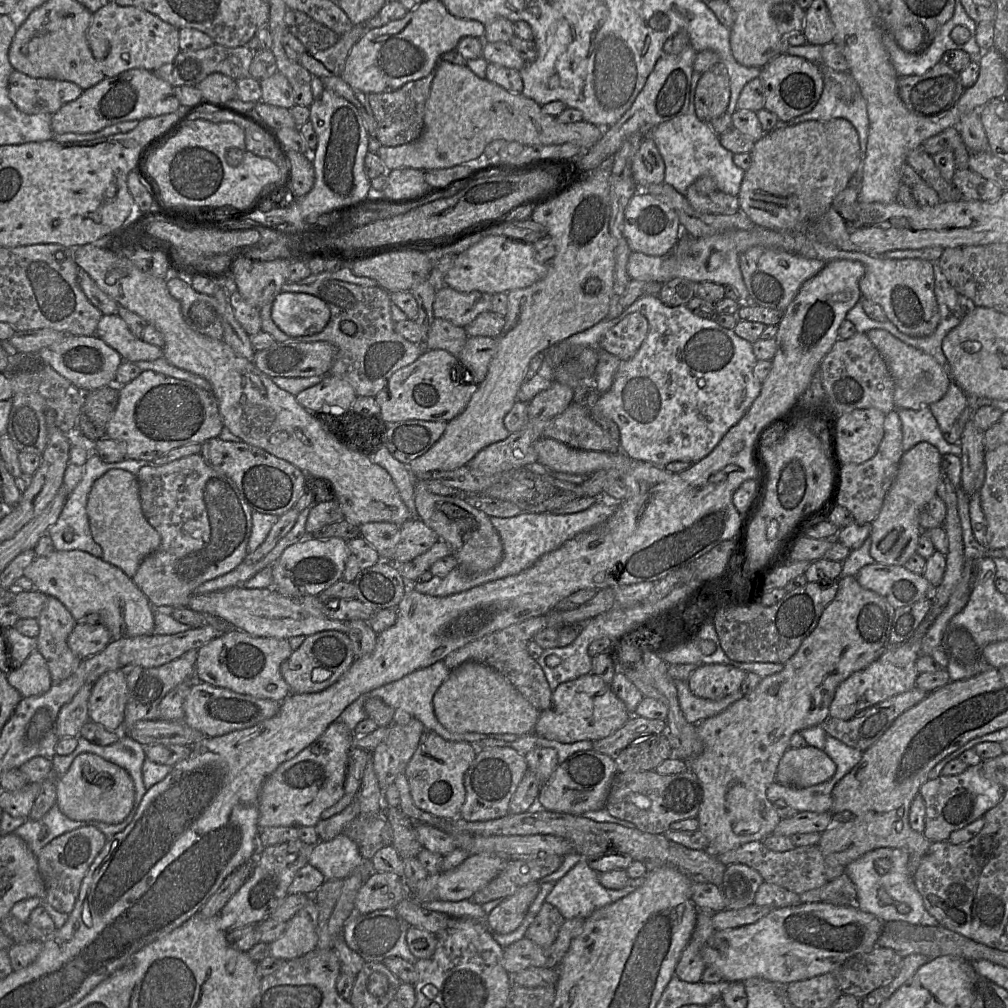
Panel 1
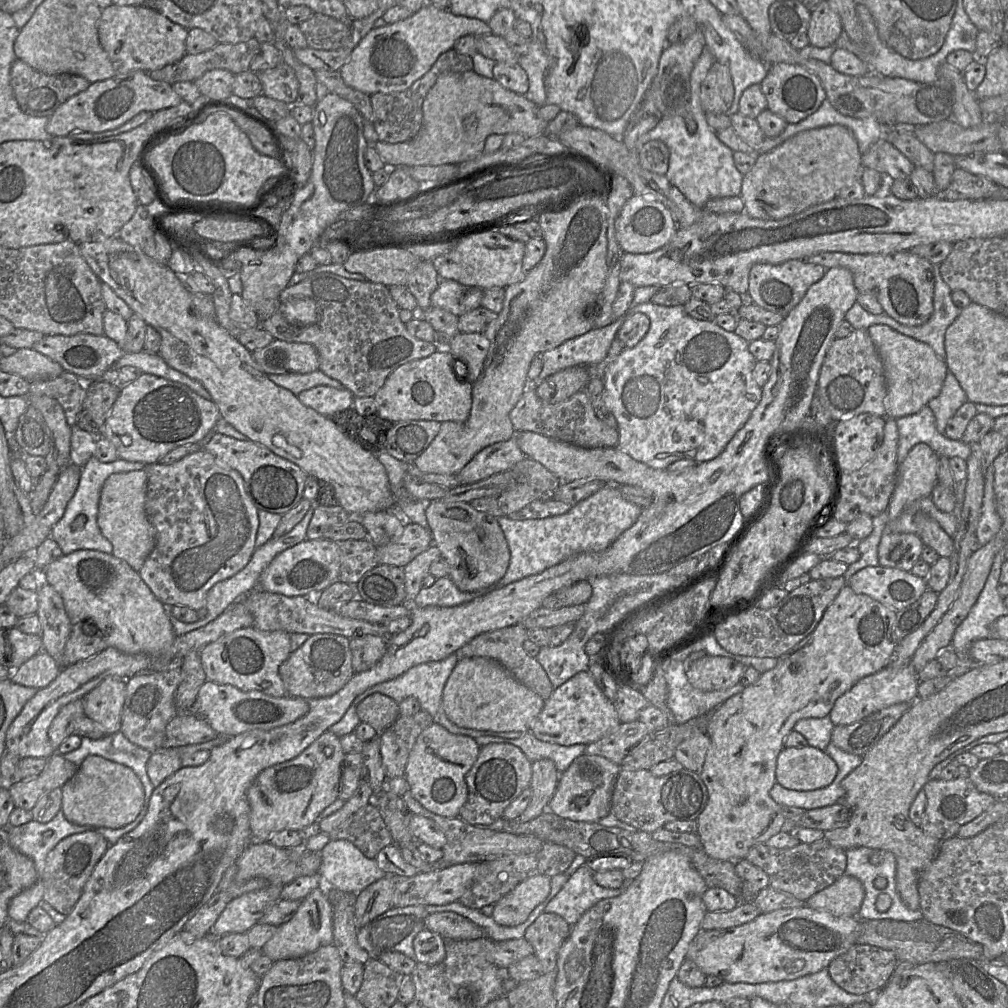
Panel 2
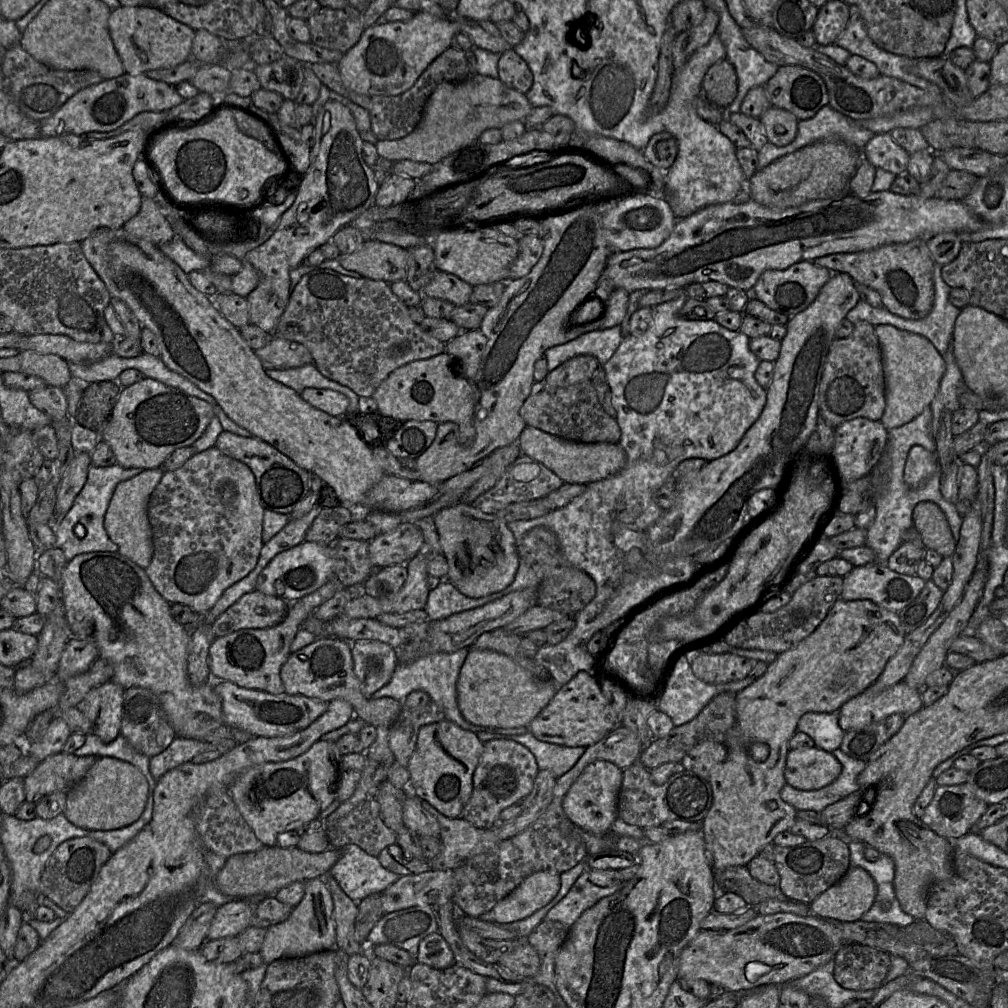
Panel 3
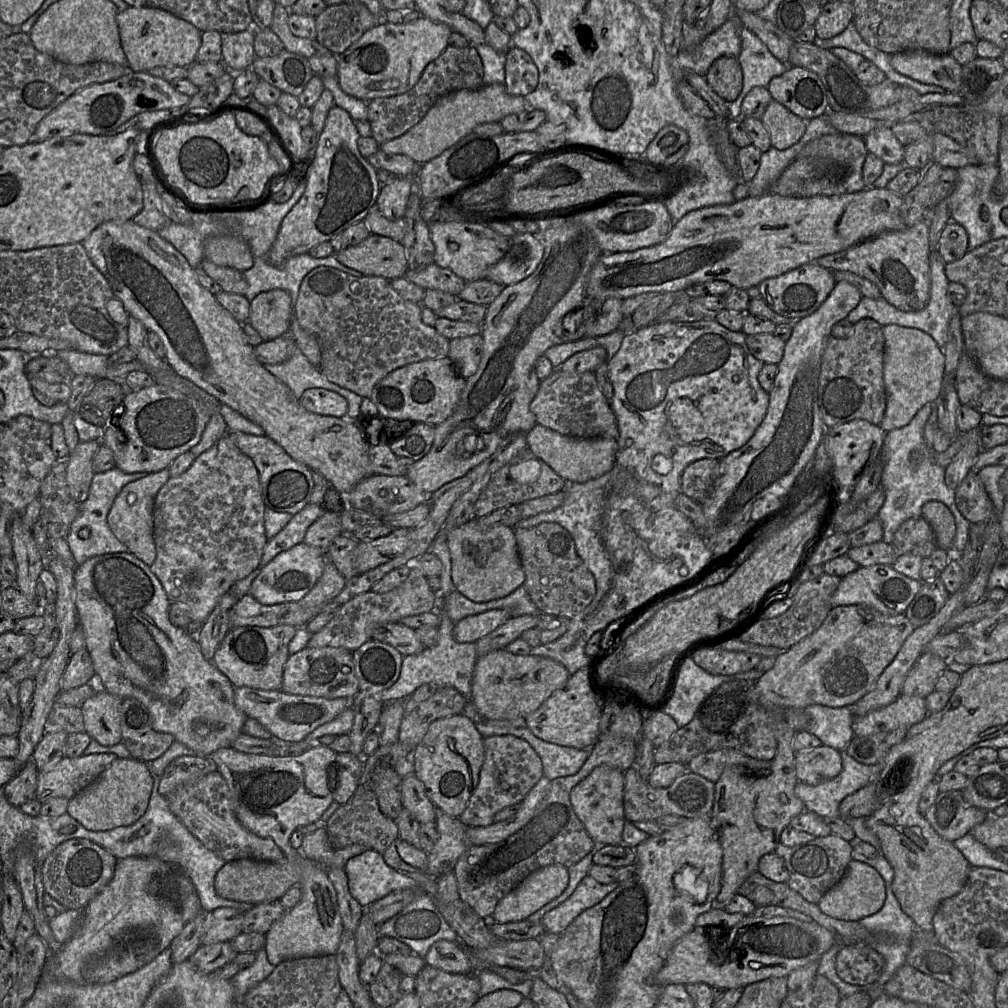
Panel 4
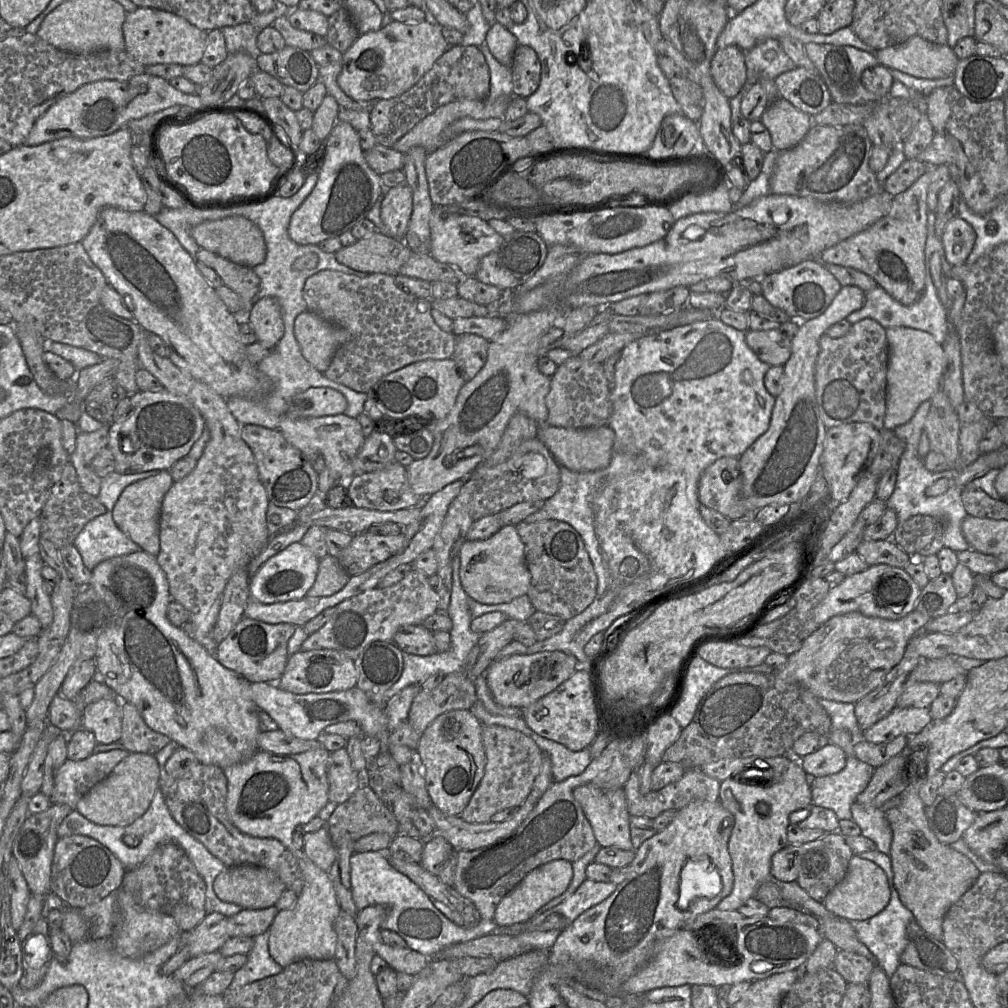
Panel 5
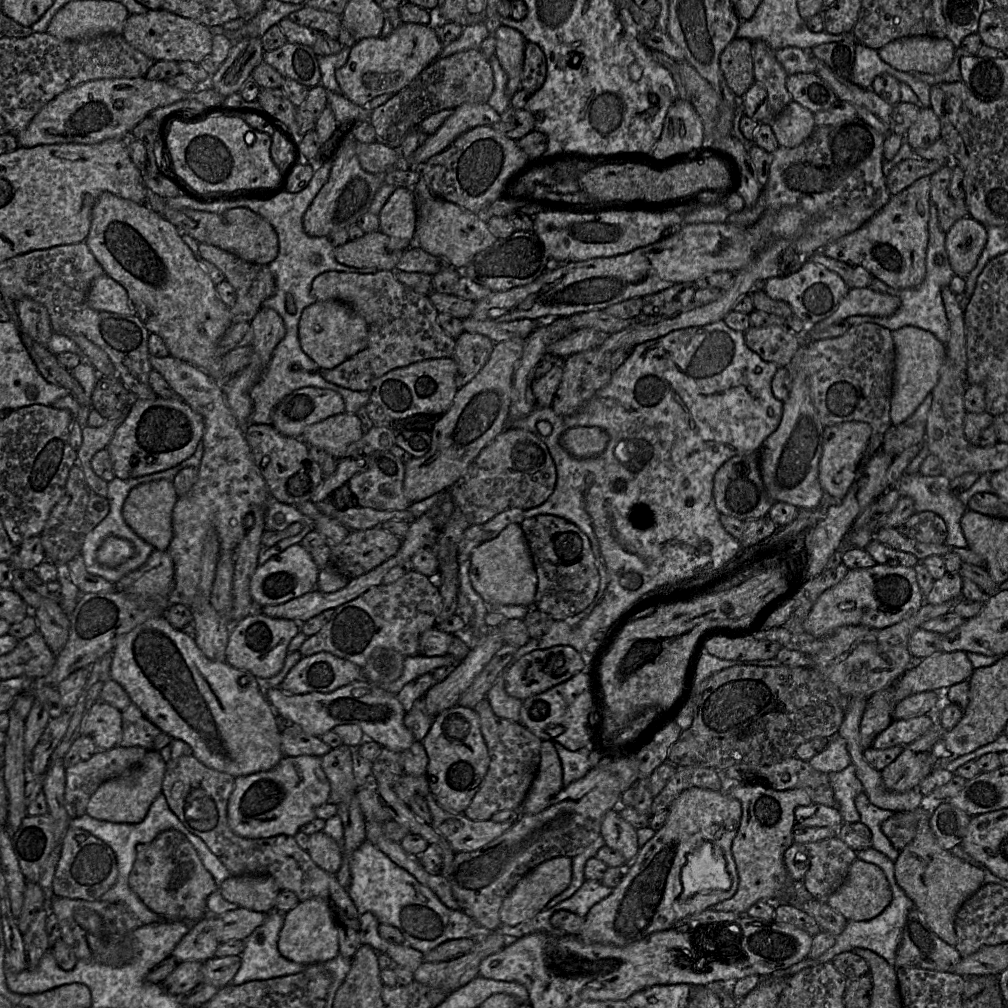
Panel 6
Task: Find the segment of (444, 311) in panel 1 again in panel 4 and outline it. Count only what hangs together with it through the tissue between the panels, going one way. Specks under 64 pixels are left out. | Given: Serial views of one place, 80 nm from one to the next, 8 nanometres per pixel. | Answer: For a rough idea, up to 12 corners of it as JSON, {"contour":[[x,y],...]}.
{"contour":[[435,262],[404,277],[425,290],[457,297],[466,285]]}

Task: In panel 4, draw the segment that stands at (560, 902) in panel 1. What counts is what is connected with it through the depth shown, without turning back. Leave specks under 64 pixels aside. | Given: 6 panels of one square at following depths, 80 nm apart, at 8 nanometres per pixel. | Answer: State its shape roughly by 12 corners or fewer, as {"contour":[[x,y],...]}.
{"contour":[[586,875],[565,901],[544,914],[546,932],[560,935],[578,915],[618,885]]}

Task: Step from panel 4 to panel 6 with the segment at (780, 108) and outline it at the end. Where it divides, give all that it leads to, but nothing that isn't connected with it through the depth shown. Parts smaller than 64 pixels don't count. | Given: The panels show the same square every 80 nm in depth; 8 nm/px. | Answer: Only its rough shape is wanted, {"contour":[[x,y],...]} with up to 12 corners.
{"contour":[[791,101],[770,121],[779,146],[815,129],[814,113]]}

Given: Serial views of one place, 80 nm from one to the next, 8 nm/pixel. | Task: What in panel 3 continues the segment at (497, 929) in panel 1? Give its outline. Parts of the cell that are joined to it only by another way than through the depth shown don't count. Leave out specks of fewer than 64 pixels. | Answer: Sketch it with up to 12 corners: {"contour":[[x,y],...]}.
{"contour":[[538,871],[492,909],[494,923],[529,917],[560,889],[560,876]]}

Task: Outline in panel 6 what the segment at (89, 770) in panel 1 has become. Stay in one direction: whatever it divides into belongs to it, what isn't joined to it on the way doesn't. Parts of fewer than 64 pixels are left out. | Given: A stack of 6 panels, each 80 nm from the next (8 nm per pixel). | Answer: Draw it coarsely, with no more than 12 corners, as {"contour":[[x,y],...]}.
{"contour":[[157,751],[107,780],[86,814],[136,824],[162,793],[166,763]]}

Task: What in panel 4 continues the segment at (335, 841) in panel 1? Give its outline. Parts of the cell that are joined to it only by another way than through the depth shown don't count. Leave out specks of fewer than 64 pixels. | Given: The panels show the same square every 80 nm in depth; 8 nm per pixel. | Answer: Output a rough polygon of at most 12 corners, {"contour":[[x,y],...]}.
{"contour":[[372,849],[343,869],[350,894],[368,907],[395,890],[418,888]]}

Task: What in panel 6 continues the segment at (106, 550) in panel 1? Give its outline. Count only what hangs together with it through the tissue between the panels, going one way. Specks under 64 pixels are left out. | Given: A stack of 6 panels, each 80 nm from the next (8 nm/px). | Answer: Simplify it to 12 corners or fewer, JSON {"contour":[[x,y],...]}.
{"contour":[[173,481],[140,484],[123,519],[155,550],[173,537]]}

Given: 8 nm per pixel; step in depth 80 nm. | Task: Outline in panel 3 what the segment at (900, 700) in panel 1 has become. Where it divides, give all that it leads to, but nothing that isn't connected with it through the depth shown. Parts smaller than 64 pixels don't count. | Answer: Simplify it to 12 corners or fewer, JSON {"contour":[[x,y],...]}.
{"contour":[[895,713],[844,733],[840,749],[866,762],[902,727]]}

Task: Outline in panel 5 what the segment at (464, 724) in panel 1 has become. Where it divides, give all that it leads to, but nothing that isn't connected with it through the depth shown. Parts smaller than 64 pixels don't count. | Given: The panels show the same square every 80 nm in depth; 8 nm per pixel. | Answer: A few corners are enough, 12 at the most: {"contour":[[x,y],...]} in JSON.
{"contour":[[562,651],[496,658],[497,703],[525,708],[577,669]]}

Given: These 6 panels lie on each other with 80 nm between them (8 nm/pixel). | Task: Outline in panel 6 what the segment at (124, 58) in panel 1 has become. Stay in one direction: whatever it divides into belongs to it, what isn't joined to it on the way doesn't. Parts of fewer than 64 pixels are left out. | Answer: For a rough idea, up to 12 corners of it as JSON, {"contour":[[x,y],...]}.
{"contour":[[163,9],[130,14],[123,37],[155,62],[201,63],[213,32]]}

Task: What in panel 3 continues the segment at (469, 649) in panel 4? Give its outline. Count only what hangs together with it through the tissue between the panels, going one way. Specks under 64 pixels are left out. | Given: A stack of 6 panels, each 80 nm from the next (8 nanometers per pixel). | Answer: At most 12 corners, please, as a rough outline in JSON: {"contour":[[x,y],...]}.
{"contour":[[469,648],[398,664],[370,698],[398,701],[423,690],[461,728],[524,734],[528,726],[480,726],[457,703],[456,683]]}

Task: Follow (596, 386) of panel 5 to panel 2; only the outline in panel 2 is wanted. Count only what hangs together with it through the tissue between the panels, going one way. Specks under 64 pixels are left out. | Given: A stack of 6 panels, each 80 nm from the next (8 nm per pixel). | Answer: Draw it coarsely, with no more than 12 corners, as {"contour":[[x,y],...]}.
{"contour":[[536,382],[510,413],[531,431],[584,448],[618,446],[586,389],[549,404]]}

